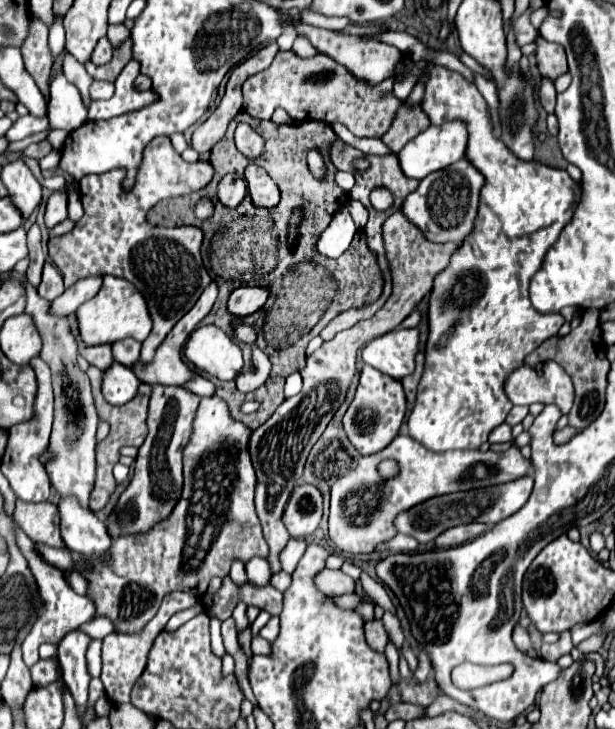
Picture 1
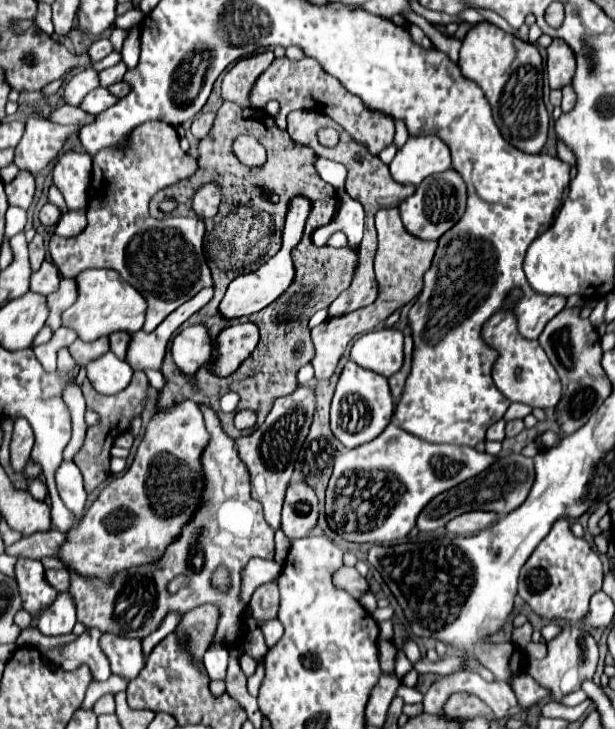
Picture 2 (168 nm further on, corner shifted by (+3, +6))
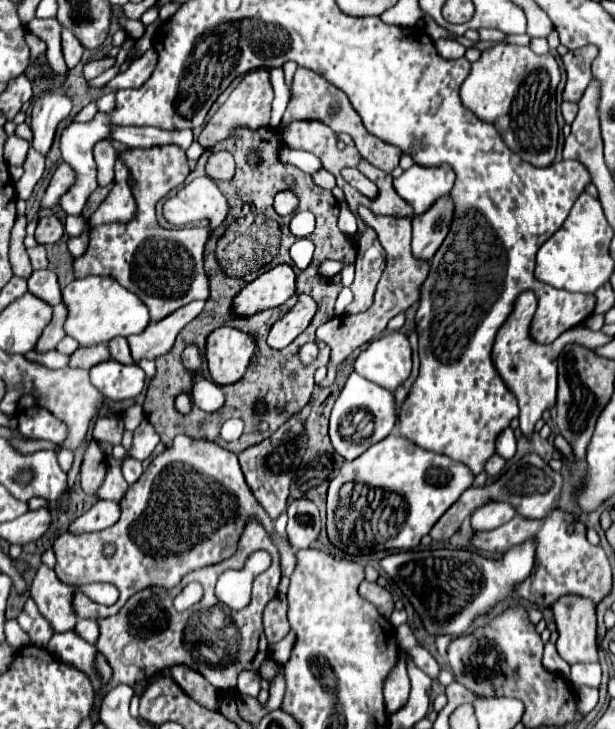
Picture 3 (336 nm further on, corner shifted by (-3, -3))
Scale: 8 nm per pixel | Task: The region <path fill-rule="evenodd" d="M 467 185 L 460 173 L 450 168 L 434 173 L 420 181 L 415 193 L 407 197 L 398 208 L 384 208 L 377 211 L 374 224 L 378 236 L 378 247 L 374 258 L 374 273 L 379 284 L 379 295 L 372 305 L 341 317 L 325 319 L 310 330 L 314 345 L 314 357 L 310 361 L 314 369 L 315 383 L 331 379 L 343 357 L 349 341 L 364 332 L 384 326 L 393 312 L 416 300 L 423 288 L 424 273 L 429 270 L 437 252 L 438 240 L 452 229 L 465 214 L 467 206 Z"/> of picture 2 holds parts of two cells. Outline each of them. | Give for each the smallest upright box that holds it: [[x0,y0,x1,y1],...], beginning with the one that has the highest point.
[[398,168,467,240],[310,208,438,383]]

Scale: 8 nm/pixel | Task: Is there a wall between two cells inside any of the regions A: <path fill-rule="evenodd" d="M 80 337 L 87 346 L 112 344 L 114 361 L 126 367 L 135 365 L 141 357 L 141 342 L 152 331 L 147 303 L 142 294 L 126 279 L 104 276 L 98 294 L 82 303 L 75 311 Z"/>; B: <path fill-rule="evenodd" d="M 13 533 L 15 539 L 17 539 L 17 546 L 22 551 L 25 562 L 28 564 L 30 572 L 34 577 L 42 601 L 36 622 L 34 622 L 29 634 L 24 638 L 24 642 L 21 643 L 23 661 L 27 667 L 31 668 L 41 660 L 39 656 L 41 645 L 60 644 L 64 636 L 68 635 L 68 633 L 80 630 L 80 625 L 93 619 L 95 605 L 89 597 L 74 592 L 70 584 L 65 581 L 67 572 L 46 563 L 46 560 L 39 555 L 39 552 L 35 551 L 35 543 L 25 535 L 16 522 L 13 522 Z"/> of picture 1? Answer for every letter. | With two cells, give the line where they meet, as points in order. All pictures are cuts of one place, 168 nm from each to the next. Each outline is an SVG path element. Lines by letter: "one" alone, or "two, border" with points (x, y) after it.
A: two, border (140, 342), (134, 338), (126, 337), (110, 343)
B: one

